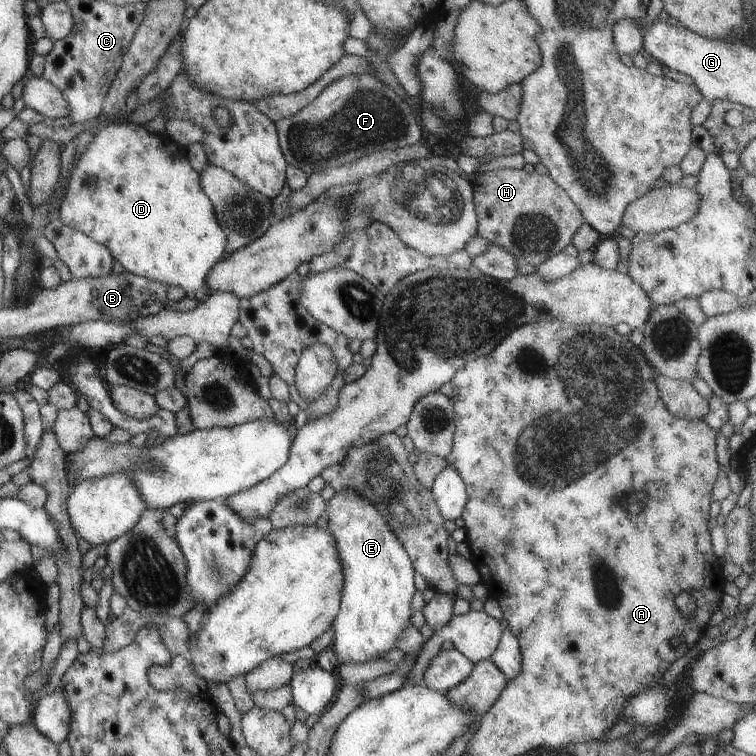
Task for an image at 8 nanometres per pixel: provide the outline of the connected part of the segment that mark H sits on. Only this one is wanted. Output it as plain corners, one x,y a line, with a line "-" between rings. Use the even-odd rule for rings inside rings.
502,168
483,172
474,181
479,236
502,246
521,263
539,265
564,251
583,224
584,218
578,206
549,174

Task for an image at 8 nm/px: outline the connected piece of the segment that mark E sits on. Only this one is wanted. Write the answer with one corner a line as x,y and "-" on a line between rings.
344,488
336,492
330,500
326,501
325,515
328,516
327,530
332,534
334,544
338,548
338,558
342,562
344,574
338,614
331,624
334,628
334,642
330,649
336,653
340,664
383,659
390,650
396,648
398,638
402,638
402,632
411,625
412,597
417,591
414,587
413,560
410,560
405,546
396,538
394,530
388,526
384,514
376,508
376,504
360,496
356,490

